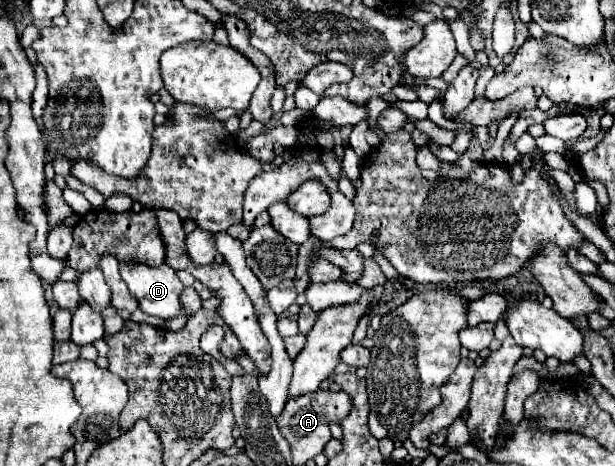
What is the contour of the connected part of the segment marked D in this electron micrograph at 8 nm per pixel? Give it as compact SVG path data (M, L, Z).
M119 264L119 270L121 270L121 278L127 284L129 292L137 298L139 310L143 310L145 314L157 316L161 320L167 320L177 314L177 310L181 308L179 296L181 296L183 284L177 278L177 272L173 268L165 264L161 268L145 268L145 264Z

